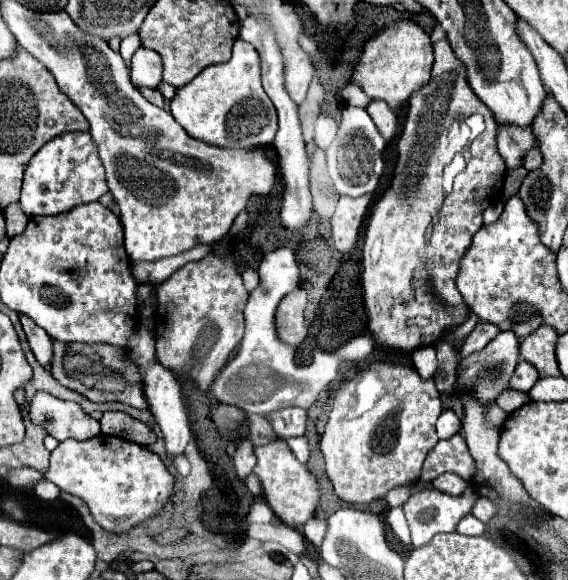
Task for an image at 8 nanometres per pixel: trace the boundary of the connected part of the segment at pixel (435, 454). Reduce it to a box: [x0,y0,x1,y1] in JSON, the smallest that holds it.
[420,433,476,483]

